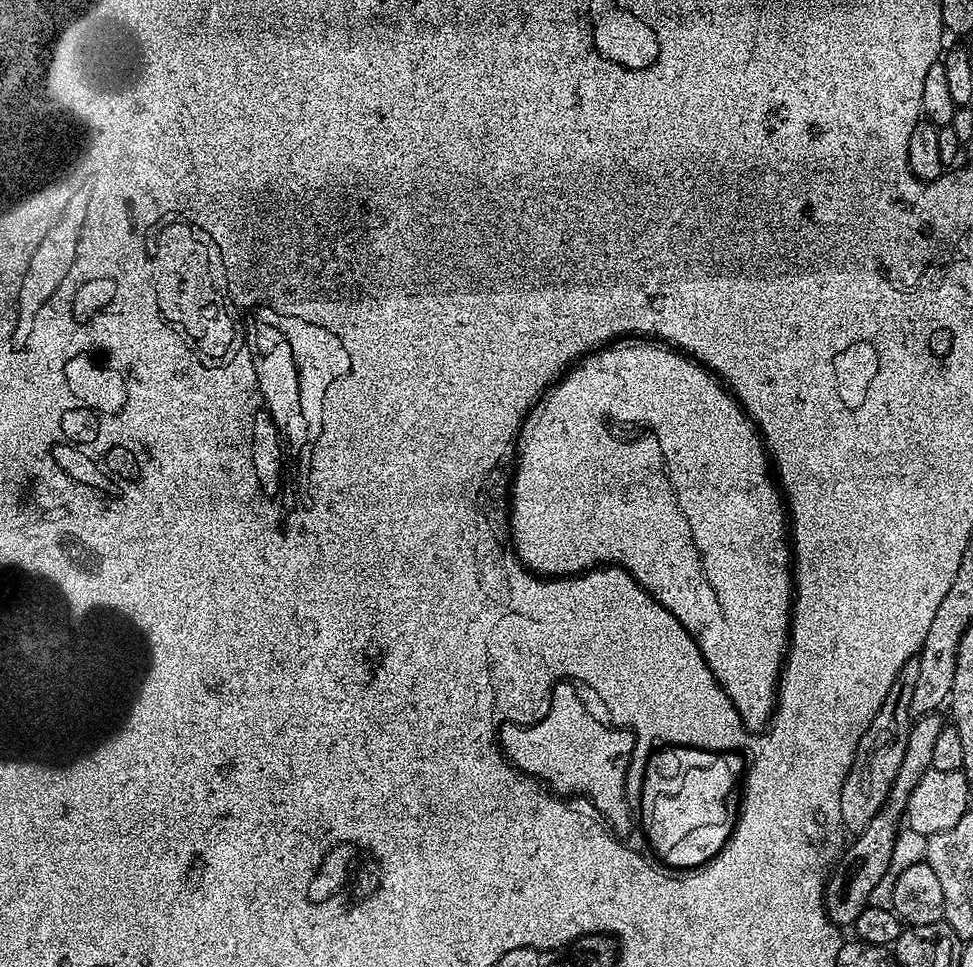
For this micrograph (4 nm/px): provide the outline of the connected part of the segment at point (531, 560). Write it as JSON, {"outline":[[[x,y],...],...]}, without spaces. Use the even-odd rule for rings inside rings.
{"outline":[[[616,342],[611,346],[605,346],[597,351],[588,353],[575,366],[569,367],[559,383],[547,395],[537,400],[532,409],[528,411],[528,415],[524,417],[524,425],[521,426],[520,435],[516,438],[516,459],[514,461],[514,471],[510,477],[510,488],[510,531],[514,556],[524,565],[527,571],[539,574],[544,578],[559,578],[573,574],[583,574],[597,566],[625,568],[659,604],[666,606],[666,610],[670,610],[670,614],[674,614],[674,618],[678,618],[678,622],[682,622],[682,626],[690,634],[690,638],[694,638],[702,658],[706,658],[714,678],[722,686],[722,690],[726,690],[730,702],[734,702],[738,714],[744,713],[744,708],[760,708],[760,712],[764,712],[764,716],[740,716],[742,722],[747,724],[749,732],[759,733],[761,730],[767,729],[776,707],[780,673],[784,667],[790,643],[790,617],[794,603],[794,556],[790,551],[790,524],[786,519],[786,504],[782,499],[781,489],[778,487],[777,481],[774,479],[773,469],[770,467],[769,453],[766,451],[766,445],[755,423],[750,419],[748,413],[741,408],[740,401],[732,395],[731,391],[719,379],[714,378],[711,371],[705,370],[697,361],[687,355],[681,354],[671,347],[661,346],[656,342]]]}

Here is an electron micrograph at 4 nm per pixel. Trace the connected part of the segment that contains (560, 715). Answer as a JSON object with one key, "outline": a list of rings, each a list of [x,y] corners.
{"outline":[[[568,682],[554,685],[550,710],[543,718],[533,724],[502,725],[498,743],[523,775],[538,778],[541,785],[561,797],[585,796],[617,837],[628,838],[634,832],[632,813],[628,810],[628,767],[636,733],[623,726],[604,725],[571,687],[575,688]]]}

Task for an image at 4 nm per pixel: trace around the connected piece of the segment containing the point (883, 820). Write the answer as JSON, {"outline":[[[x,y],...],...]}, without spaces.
{"outline":[[[931,712],[928,716],[915,719],[906,742],[906,754],[902,754],[902,766],[898,766],[898,774],[894,778],[886,802],[853,839],[856,841],[841,851],[832,871],[829,872],[828,881],[824,883],[824,910],[833,924],[855,925],[858,914],[862,914],[862,910],[869,907],[878,882],[882,882],[882,874],[888,872],[896,840],[900,837],[902,825],[906,820],[910,794],[914,786],[918,786],[918,778],[922,778],[922,774],[926,774],[932,767],[934,745],[938,743],[938,734],[942,734],[946,727],[945,717],[944,720],[942,717],[940,712]]]}

